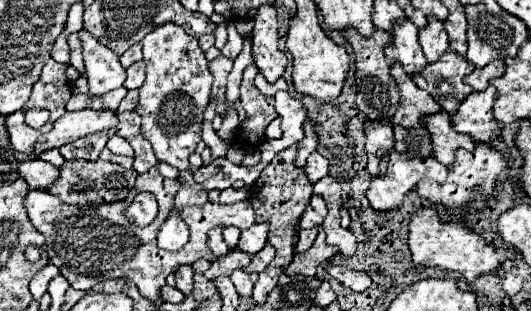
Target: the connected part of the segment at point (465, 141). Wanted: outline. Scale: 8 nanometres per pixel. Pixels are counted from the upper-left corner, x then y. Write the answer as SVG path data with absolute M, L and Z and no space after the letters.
M440 110L436 114L426 114L422 118L426 122L426 130L434 144L434 158L440 160L444 166L450 166L454 162L454 152L458 148L474 150L476 142L468 134L458 134L450 122L450 116L446 110Z

